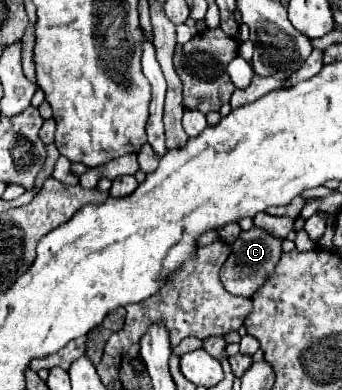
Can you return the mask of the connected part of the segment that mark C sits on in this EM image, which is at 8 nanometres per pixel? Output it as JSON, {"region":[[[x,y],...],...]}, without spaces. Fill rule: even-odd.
{"region":[[[262,228],[242,232],[240,238],[232,244],[232,254],[220,270],[220,280],[226,286],[226,290],[242,298],[252,298],[254,292],[258,292],[262,284],[266,284],[270,272],[274,272],[274,268],[278,266],[278,260],[282,258],[282,242],[282,238],[276,238]]]}

